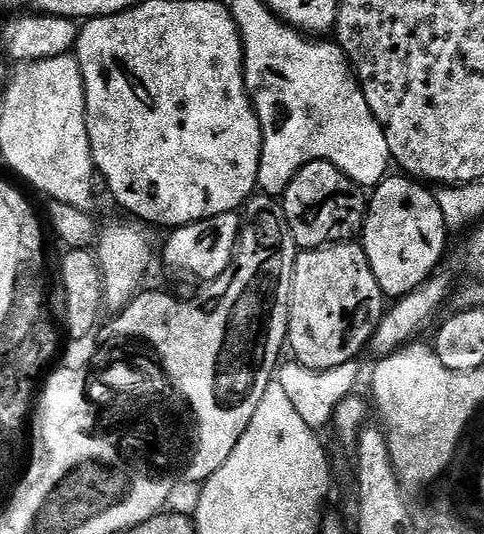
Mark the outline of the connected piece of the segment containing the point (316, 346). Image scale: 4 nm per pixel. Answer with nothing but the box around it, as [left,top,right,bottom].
[288,242,384,372]

